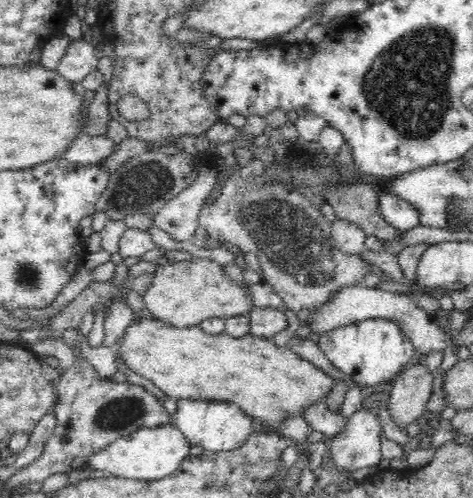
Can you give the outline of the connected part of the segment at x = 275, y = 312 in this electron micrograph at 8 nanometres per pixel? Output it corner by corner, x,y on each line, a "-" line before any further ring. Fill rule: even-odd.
258,307
250,312
250,332
252,335
272,339
274,334
284,335
290,326
284,310
273,307

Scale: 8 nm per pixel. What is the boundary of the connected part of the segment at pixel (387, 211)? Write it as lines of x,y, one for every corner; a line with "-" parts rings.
380,194
381,214
387,222
404,232
421,226
422,212
400,195

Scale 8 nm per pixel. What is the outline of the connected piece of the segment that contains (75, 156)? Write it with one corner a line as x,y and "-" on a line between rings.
83,134
64,156
78,164
101,165
119,148
112,138
106,136
89,136

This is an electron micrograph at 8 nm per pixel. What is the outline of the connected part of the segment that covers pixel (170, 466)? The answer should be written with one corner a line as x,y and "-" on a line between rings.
171,423
158,428
142,428
130,436
118,438
90,458
88,465
102,470
107,476
116,476
134,481
158,481
170,477
180,469
190,456
189,440

